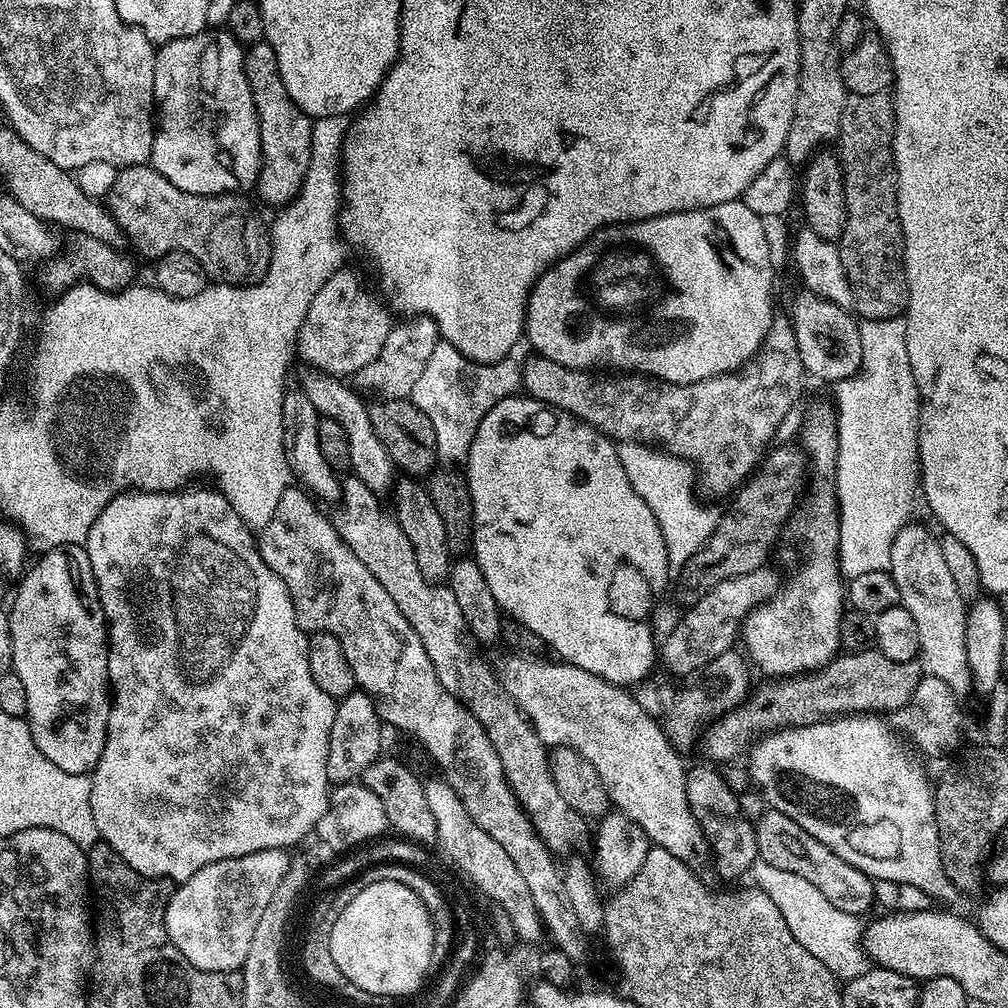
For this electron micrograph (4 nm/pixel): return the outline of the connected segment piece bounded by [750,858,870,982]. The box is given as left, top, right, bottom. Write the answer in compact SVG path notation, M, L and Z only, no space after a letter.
M759 858L752 864L750 879L755 887L770 894L778 910L782 910L782 918L786 918L786 926L790 926L790 934L794 934L794 938L798 938L798 942L806 946L806 950L810 950L810 954L814 954L814 958L818 958L822 966L829 968L835 974L837 981L847 982L868 971L870 961L862 943L866 924L861 917L838 910L805 878L800 878L798 874L788 870L770 866Z

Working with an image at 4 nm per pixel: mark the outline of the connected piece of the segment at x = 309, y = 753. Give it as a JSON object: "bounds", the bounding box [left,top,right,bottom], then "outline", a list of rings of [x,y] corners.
{"bounds":[86,486,337,882],"outline":[[[184,486],[171,492],[153,490],[125,490],[106,507],[100,511],[96,521],[92,523],[92,529],[88,532],[86,551],[90,558],[90,566],[94,570],[96,585],[100,591],[100,601],[104,618],[108,625],[108,683],[110,685],[110,703],[112,709],[108,715],[108,733],[104,749],[100,755],[100,761],[96,763],[91,773],[92,793],[90,794],[90,806],[94,814],[94,822],[100,831],[100,840],[109,844],[116,855],[121,856],[131,868],[138,870],[143,876],[155,876],[169,882],[183,882],[191,878],[195,872],[202,870],[202,866],[213,864],[226,858],[236,858],[246,854],[254,854],[258,850],[270,848],[291,849],[291,844],[296,844],[307,832],[311,833],[316,823],[326,814],[330,785],[326,774],[326,746],[330,742],[330,726],[334,726],[334,714],[336,713],[337,701],[322,686],[314,682],[310,674],[310,662],[308,661],[308,636],[299,620],[296,618],[296,607],[292,605],[292,596],[288,588],[282,582],[282,578],[270,568],[260,556],[257,537],[253,529],[234,510],[234,506],[228,501],[224,493],[212,488],[192,488]]]}

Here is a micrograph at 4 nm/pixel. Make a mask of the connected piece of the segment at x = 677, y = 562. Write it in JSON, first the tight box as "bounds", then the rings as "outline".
{"bounds":[616,442,718,569],"outline":[[[644,442],[621,443],[616,453],[622,462],[622,470],[626,470],[626,478],[630,478],[630,486],[638,498],[650,506],[650,514],[654,514],[662,530],[669,569],[682,569],[691,556],[711,538],[718,515],[717,509],[707,508],[696,497],[698,477],[695,467],[682,458]]]}

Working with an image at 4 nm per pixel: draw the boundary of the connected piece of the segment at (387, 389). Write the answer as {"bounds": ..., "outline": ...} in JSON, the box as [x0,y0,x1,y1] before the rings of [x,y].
{"bounds":[354,316,442,400],"outline":[[[409,316],[401,321],[401,324],[400,321],[393,323],[390,334],[386,334],[386,343],[383,344],[378,358],[374,358],[370,366],[356,373],[354,384],[357,389],[365,393],[376,392],[372,394],[385,400],[402,400],[411,397],[414,385],[418,383],[430,353],[433,352],[434,346],[440,344],[442,337],[438,326],[428,316]]]}

